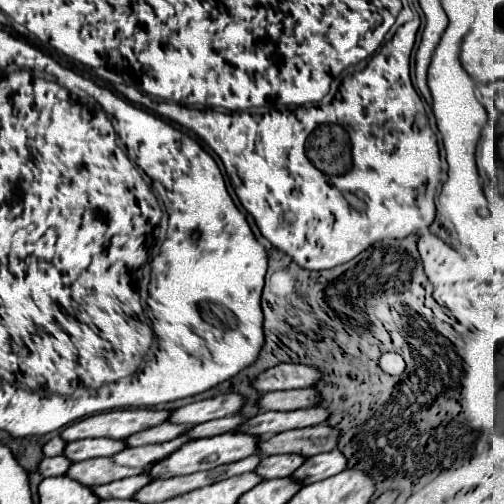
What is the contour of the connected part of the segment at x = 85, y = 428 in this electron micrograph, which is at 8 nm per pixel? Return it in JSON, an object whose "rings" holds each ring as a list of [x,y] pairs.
{"rings":[[[133,408],[133,410],[113,410],[83,418],[61,432],[61,438],[67,442],[83,440],[83,438],[129,438],[135,432],[143,432],[157,424],[169,420],[171,410],[155,410],[155,408]]]}

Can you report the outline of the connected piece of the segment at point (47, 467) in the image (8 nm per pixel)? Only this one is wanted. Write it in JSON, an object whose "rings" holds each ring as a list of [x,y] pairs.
{"rings":[[[53,456],[53,458],[43,458],[43,462],[39,464],[39,470],[43,476],[63,476],[71,464],[73,462],[69,462],[69,458],[65,456]]]}

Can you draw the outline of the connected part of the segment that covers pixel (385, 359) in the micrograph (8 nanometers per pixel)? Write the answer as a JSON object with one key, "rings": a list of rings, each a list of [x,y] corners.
{"rings":[[[385,352],[381,356],[379,364],[381,364],[383,372],[387,372],[387,374],[403,374],[403,370],[405,370],[405,360],[397,352]]]}

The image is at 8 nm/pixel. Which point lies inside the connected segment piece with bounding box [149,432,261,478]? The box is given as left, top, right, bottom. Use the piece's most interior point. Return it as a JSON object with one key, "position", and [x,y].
{"position":[206,453]}

